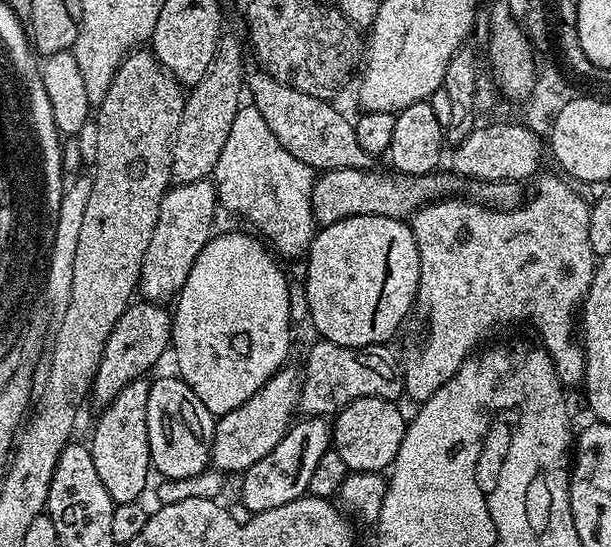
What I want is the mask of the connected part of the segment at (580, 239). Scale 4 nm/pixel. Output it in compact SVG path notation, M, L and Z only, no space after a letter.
M538 175L533 197L530 200L528 197L523 206L490 208L488 204L478 204L468 198L450 198L423 206L413 215L411 227L419 250L421 275L415 312L425 319L425 341L421 348L403 360L405 396L408 399L416 402L429 400L431 394L442 388L459 366L463 366L465 359L474 355L476 348L473 347L504 324L530 324L537 331L542 340L538 341L552 358L562 385L580 385L584 381L585 350L575 335L575 325L593 281L595 267L589 233L590 205L587 200L585 204L568 179L557 176Z

